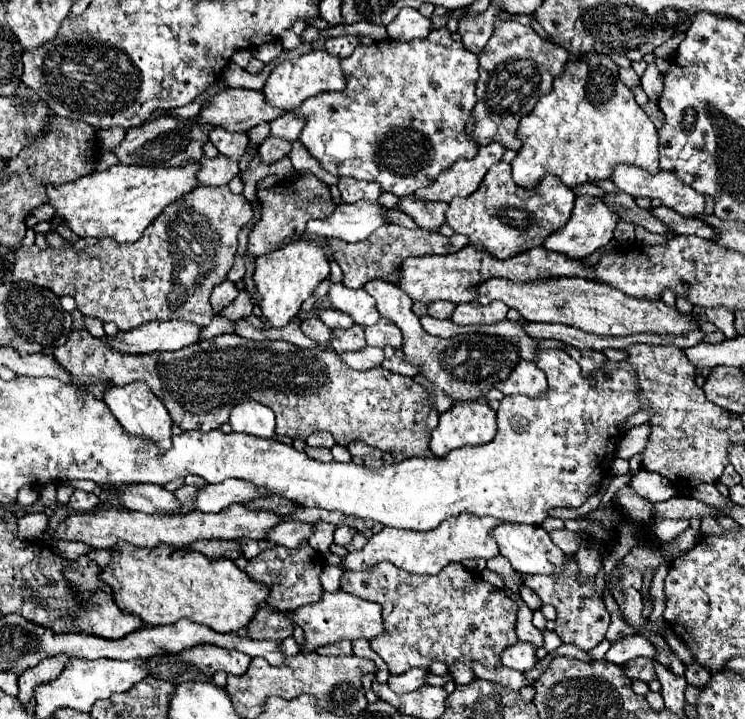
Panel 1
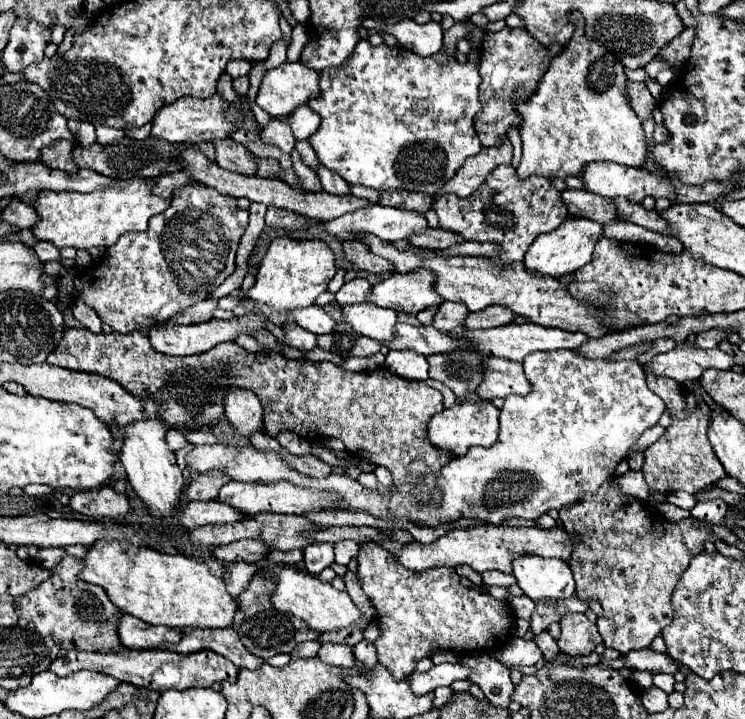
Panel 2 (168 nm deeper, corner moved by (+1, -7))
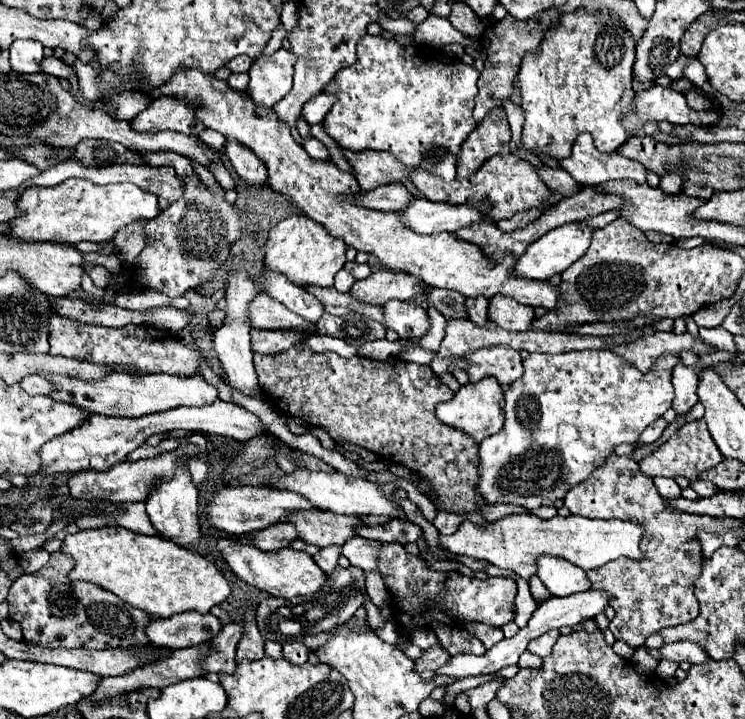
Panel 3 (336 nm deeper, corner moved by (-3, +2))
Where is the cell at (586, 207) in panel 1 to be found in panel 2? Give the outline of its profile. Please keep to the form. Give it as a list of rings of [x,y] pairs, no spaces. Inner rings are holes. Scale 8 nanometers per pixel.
[[[572,218],[570,222],[562,222],[556,230],[542,234],[532,242],[528,254],[524,256],[524,266],[532,270],[534,274],[562,278],[564,274],[572,274],[578,268],[582,268],[594,252],[594,244],[602,238],[602,224],[592,222],[588,218]]]

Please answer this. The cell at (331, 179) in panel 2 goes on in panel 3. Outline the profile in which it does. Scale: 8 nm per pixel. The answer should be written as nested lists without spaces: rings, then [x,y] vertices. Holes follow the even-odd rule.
[[[312,137],[312,139],[304,141],[302,147],[304,147],[306,153],[308,153],[312,159],[316,159],[316,161],[330,161],[330,153],[328,153],[328,149],[324,147],[322,141],[318,141],[318,139]]]

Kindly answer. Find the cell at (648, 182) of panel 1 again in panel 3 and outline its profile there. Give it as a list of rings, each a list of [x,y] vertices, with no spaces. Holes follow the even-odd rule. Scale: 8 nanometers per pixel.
[[[582,133],[578,135],[572,155],[560,161],[562,169],[566,169],[580,185],[604,185],[612,179],[632,179],[636,183],[646,181],[646,169],[638,161],[632,161],[620,153],[600,153],[594,147],[592,135]]]

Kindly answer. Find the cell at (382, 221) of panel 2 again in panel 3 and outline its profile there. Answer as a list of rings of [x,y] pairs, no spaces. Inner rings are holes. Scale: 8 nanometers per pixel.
[[[412,199],[406,209],[400,211],[402,223],[414,233],[442,233],[442,231],[458,231],[474,221],[484,221],[478,209],[468,205],[446,205],[434,203],[428,199]]]

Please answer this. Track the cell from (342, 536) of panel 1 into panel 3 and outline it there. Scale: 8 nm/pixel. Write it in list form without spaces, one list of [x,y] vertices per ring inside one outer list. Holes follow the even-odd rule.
[[[352,537],[342,545],[342,555],[350,559],[354,567],[376,571],[376,557],[378,557],[378,541],[368,541],[364,537]]]

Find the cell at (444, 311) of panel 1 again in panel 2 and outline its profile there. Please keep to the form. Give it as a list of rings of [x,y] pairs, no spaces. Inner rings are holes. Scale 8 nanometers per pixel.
[[[442,302],[440,310],[434,318],[434,326],[444,332],[456,330],[456,326],[464,326],[464,318],[470,314],[470,310],[464,304],[458,302]]]

